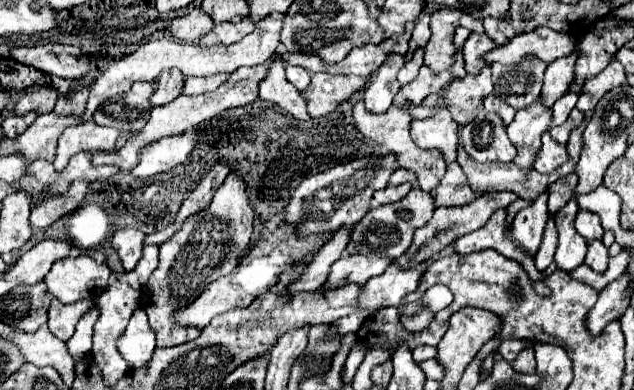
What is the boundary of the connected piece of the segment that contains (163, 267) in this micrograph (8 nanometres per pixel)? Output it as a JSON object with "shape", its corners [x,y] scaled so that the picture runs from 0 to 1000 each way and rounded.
{"shape":[[[363,446],[353,477],[338,497],[331,533],[300,554],[287,590],[252,631],[252,677],[233,718],[224,769],[237,836],[246,851],[249,887],[281,887],[315,862],[312,841],[278,831],[274,795],[303,779],[331,723],[363,703],[375,682],[385,641],[394,626],[397,569],[401,538],[388,503],[388,472],[379,451]]]}

